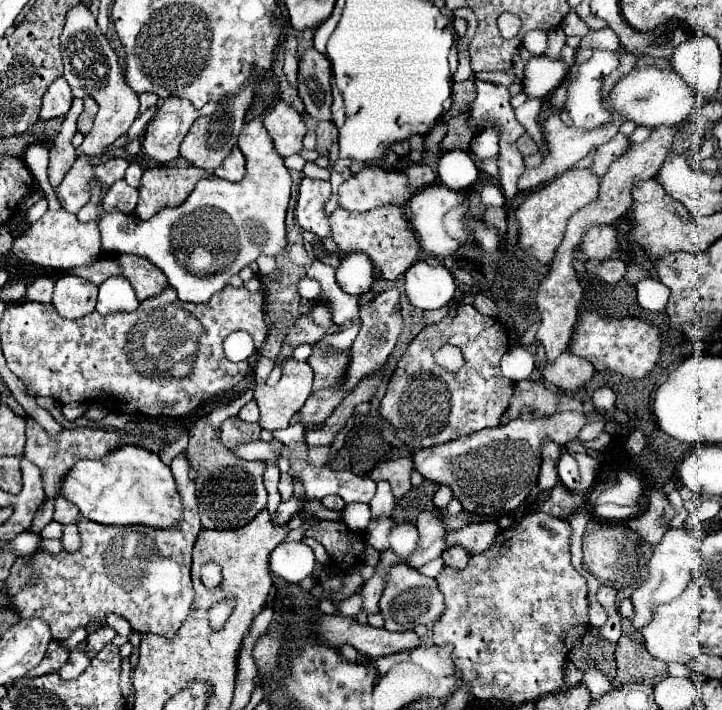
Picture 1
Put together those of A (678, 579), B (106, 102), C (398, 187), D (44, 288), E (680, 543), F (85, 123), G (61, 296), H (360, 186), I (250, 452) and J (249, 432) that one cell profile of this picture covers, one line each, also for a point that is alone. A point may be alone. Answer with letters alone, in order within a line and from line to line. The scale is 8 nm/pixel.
A E
B
C H
D
F
G
I
J

